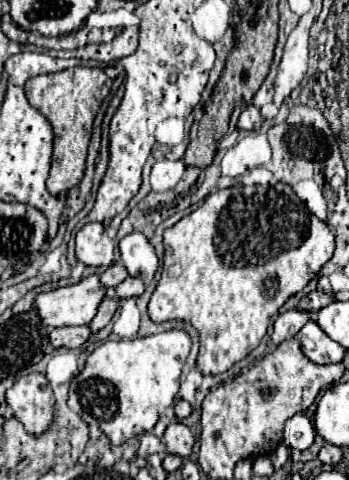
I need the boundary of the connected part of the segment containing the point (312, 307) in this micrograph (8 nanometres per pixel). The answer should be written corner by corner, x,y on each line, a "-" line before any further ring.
311,291
309,295
305,295
301,301
299,301
299,307
309,307
309,311
319,311
321,307
329,305
333,301
331,295
327,295
325,291

